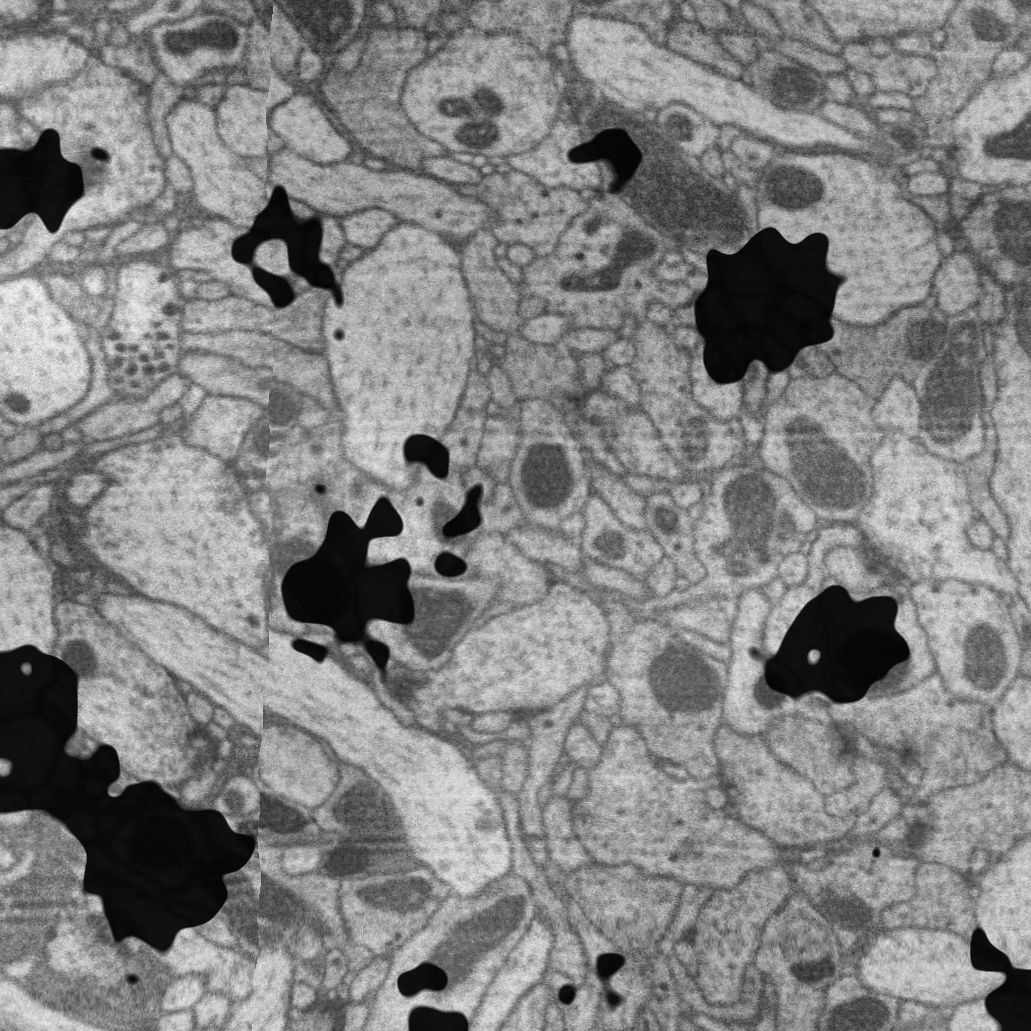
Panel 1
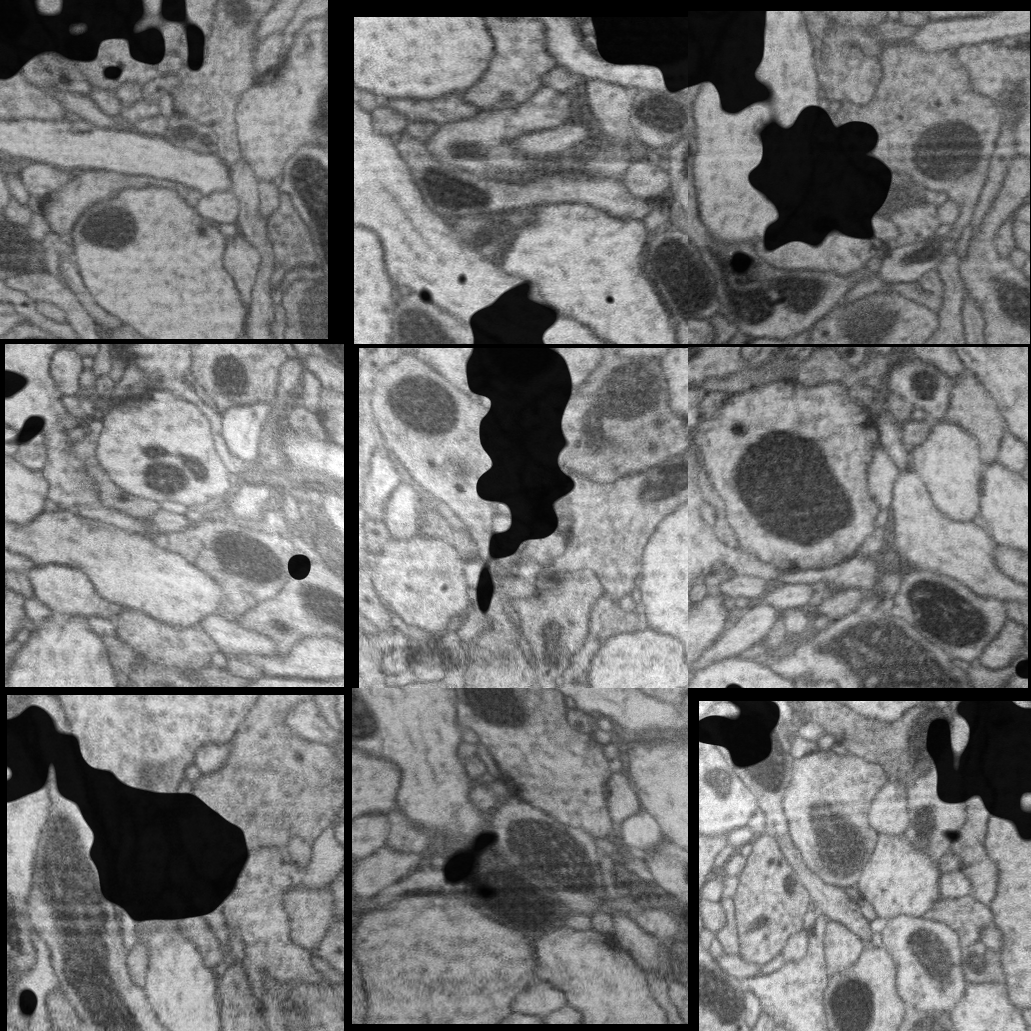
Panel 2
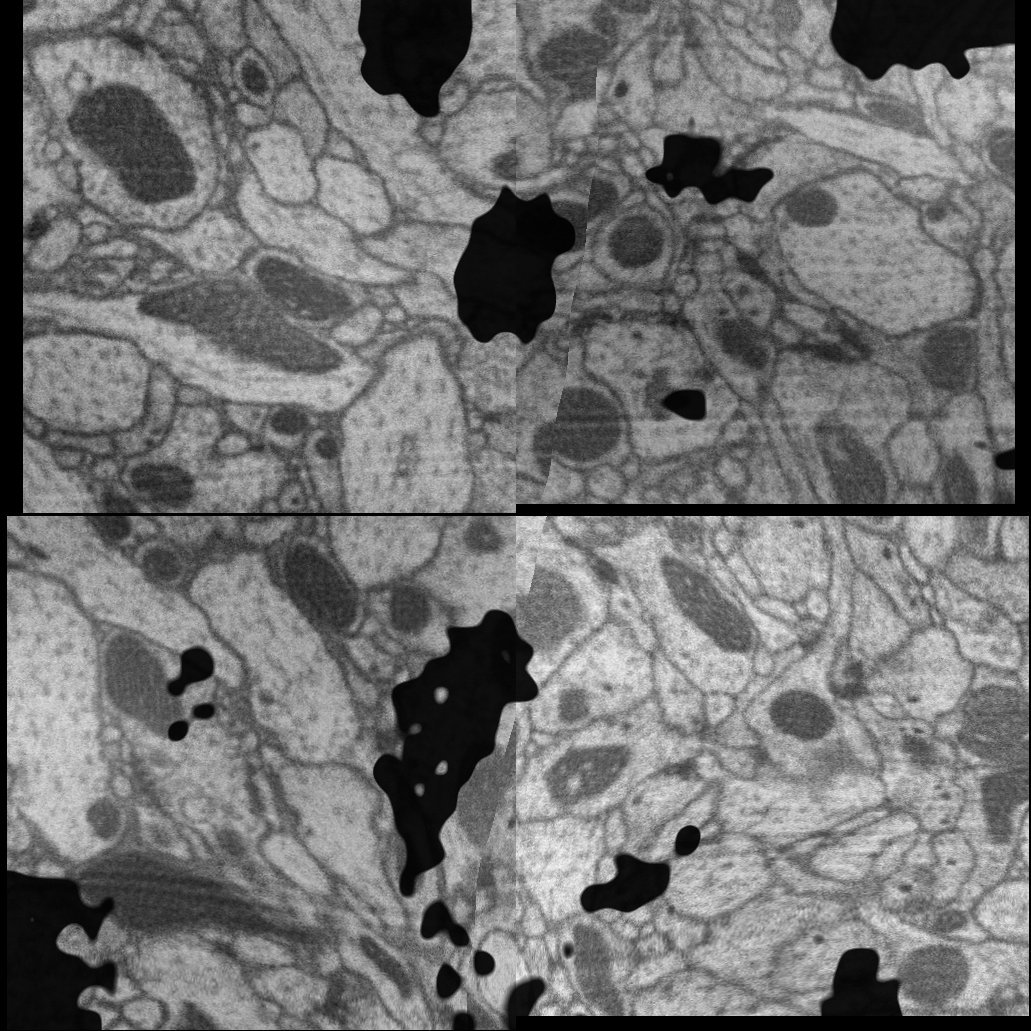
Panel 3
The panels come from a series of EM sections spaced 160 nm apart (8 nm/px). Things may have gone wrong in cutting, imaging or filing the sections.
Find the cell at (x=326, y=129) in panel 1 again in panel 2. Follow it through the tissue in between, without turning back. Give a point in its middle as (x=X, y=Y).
(x=10, y=492)

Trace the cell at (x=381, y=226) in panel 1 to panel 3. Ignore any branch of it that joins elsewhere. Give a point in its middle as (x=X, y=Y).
(x=428, y=298)

